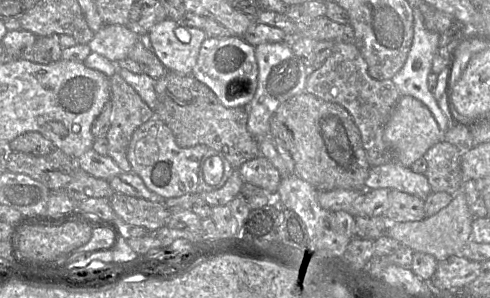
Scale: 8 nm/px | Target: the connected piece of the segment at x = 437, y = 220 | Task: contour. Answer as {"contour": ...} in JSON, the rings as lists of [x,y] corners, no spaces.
{"contour":[[[460,190],[454,195],[452,202],[437,214],[420,221],[390,223],[386,234],[415,252],[430,254],[440,262],[451,256],[461,255],[461,250],[472,238],[473,221],[466,196]]]}

